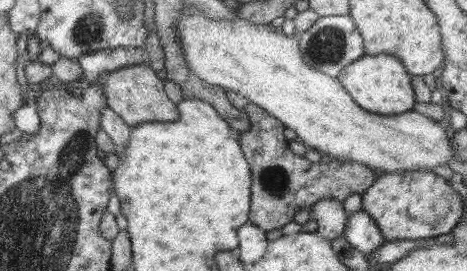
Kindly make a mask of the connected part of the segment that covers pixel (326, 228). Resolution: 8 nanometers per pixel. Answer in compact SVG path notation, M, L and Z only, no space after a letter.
M322 198L310 206L309 214L309 219L314 220L317 224L315 232L324 240L330 243L334 238L342 236L348 214L342 208L342 202L334 198Z

